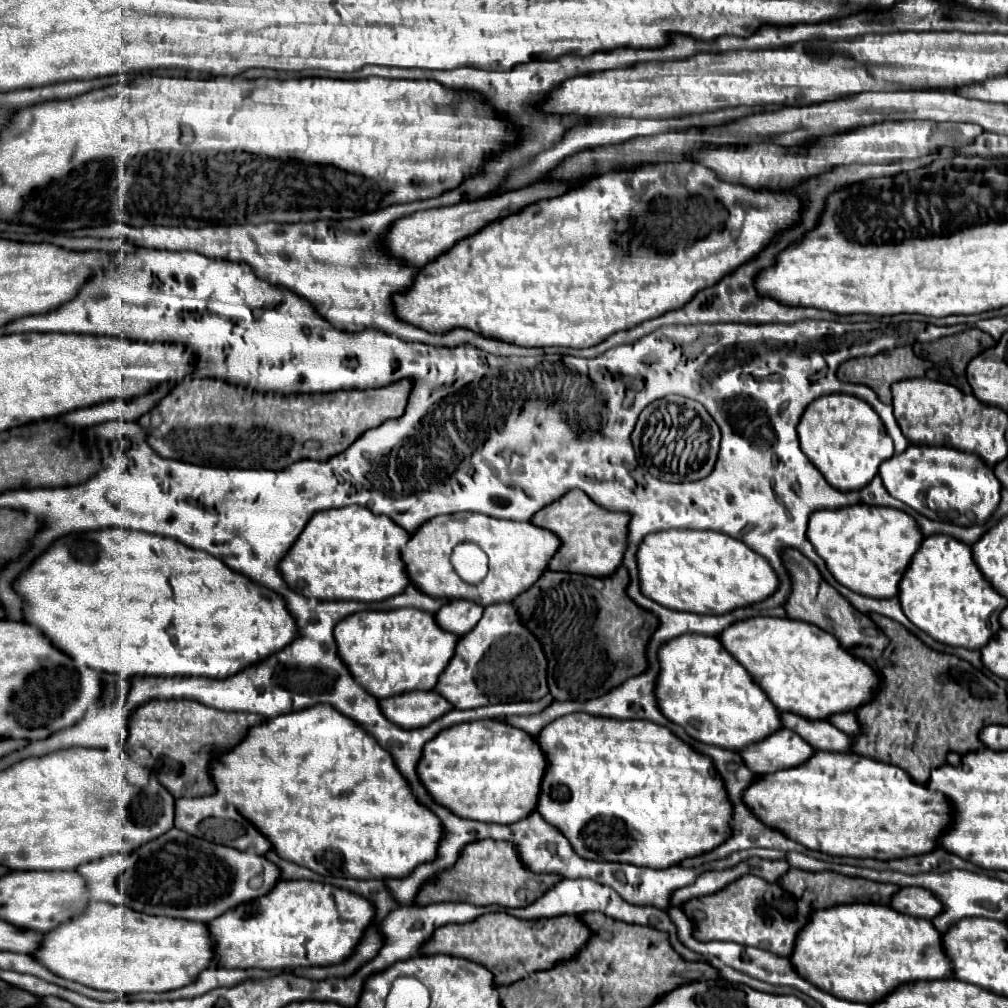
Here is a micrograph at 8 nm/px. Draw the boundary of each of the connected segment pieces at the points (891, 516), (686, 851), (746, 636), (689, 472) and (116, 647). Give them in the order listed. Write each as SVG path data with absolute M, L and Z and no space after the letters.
M853 504L839 510L815 512L809 520L807 538L837 582L857 594L889 600L899 594L899 582L923 542L923 532L915 518L903 510Z
M569 714L563 716L555 722L551 722L539 736L537 744L547 756L547 772L541 784L541 794L539 794L539 804L537 812L553 826L557 826L567 840L573 844L575 852L587 860L603 860L603 862L627 862L635 866L653 866L653 868L669 868L677 866L685 858L693 858L705 852L711 852L713 848L721 846L729 836L731 836L731 814L733 814L733 804L727 796L723 778L717 774L713 760L695 748L689 748L687 742L679 740L669 728L647 722L647 720L613 720L613 718L597 718L589 714Z
M757 616L725 628L719 640L747 668L753 680L765 690L767 696L771 696L771 702L779 710L793 712L809 720L829 720L833 712L855 712L863 704L869 704L875 698L875 688L879 688L879 676L875 676L875 670L869 664L857 656L851 656L851 652L835 640L835 636L807 622Z
M665 396L649 404L631 434L633 448L637 452L637 462L655 478L665 482L691 482L705 478L719 452L719 426L711 414L697 400L685 396Z
M105 528L105 530L97 530L97 532L81 532L81 534L69 534L69 536L59 538L43 556L39 556L33 562L33 566L27 572L21 574L21 578L15 582L15 590L25 600L25 622L43 630L59 650L63 650L73 660L87 664L93 670L103 670L103 672L125 676L125 678L129 678L129 676L229 678L257 662L267 660L267 656L283 650L297 638L297 632L299 632L297 622L295 622L293 614L287 610L281 594L231 570L219 558L215 558L203 550L193 550L173 538L163 538L163 536L143 534L143 532L135 532L135 530L123 530L123 528Z

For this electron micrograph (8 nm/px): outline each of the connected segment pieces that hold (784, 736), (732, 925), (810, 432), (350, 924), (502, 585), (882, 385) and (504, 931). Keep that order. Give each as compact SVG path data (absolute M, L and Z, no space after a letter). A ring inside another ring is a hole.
M781 728L779 732L775 732L775 736L769 736L767 740L741 750L745 764L751 768L751 772L759 776L799 766L807 762L813 754L815 748L787 728Z
M753 874L739 878L713 896L689 900L683 904L683 910L695 922L695 938L701 942L735 942L763 948L779 956L791 956L799 930L809 922L813 914L813 908L807 900L795 898L779 884L771 884Z
M829 394L811 402L797 424L797 434L803 454L833 488L843 492L865 488L881 462L893 456L893 440L877 412L851 394Z
M281 880L267 896L225 912L223 916L209 922L209 928L217 940L215 952L219 958L217 964L221 968L293 970L309 966L335 966L345 962L355 952L373 918L375 906L355 892L311 880Z
M459 512L437 516L423 524L403 548L403 562L411 584L425 594L447 600L473 600L481 606L489 606L495 602L511 602L515 596L531 588L531 584L543 576L543 570L549 568L549 560L559 550L559 544L561 540L553 532L531 522L499 520L479 512ZM461 542L475 542L489 556L489 572L479 584L467 584L461 580L449 562L453 548Z
M901 346L901 348L893 348L889 352L881 352L877 356L863 356L863 358L851 358L847 362L843 362L837 370L837 376L843 380L843 382L857 382L857 384L865 384L869 388L873 388L877 392L877 396L885 402L885 404L891 404L891 390L889 386L897 380L903 380L903 378L921 378L925 376L929 368L929 362L921 360L915 356L913 348L911 346Z
M507 912L483 914L469 924L445 924L435 930L433 938L423 946L423 954L449 954L473 960L495 972L495 984L513 984L531 972L553 968L559 960L575 956L587 944L591 930L577 916L555 916L521 920Z

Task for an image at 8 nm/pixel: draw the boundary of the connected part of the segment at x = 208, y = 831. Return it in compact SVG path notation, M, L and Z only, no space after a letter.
M199 796L199 798L179 798L175 804L175 826L199 836L203 840L211 840L215 844L231 846L241 852L255 852L255 854L267 854L271 850L271 842L249 822L245 820L233 804L223 800L221 796Z

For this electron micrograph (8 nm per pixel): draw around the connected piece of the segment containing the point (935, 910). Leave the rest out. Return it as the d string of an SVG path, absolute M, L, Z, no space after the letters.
M915 886L901 888L897 896L893 896L891 906L899 910L901 914L911 914L917 918L927 918L927 920L933 920L935 916L943 912L943 904L933 892L925 888L915 888Z

